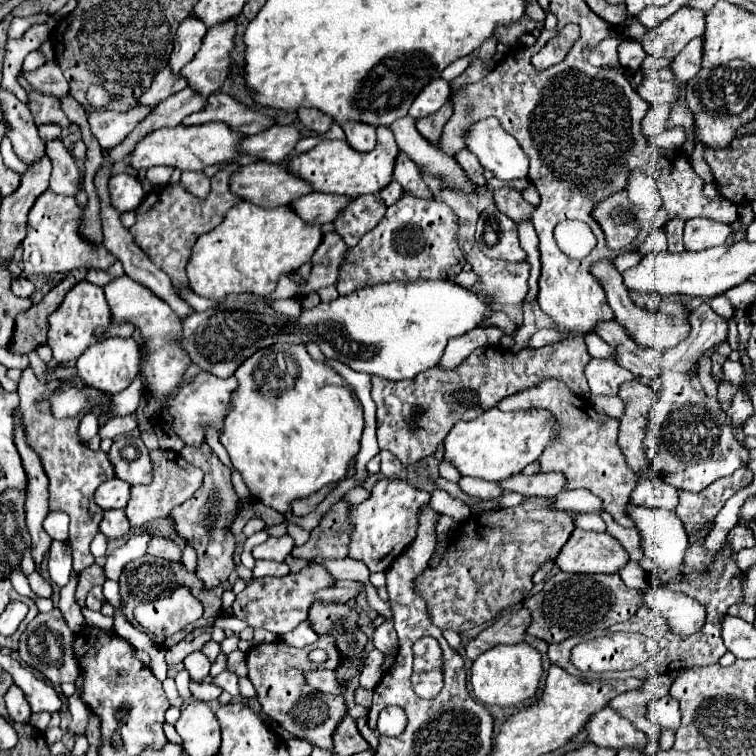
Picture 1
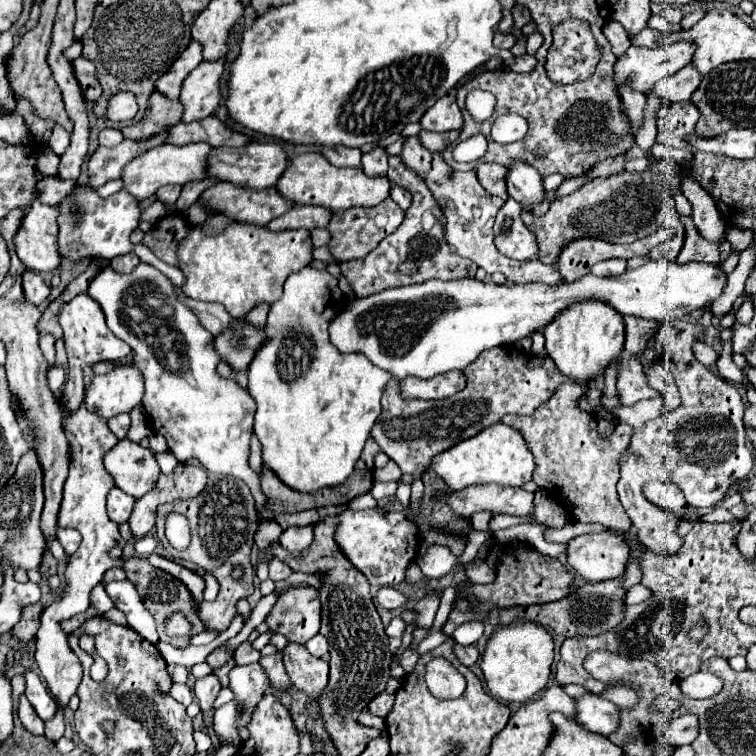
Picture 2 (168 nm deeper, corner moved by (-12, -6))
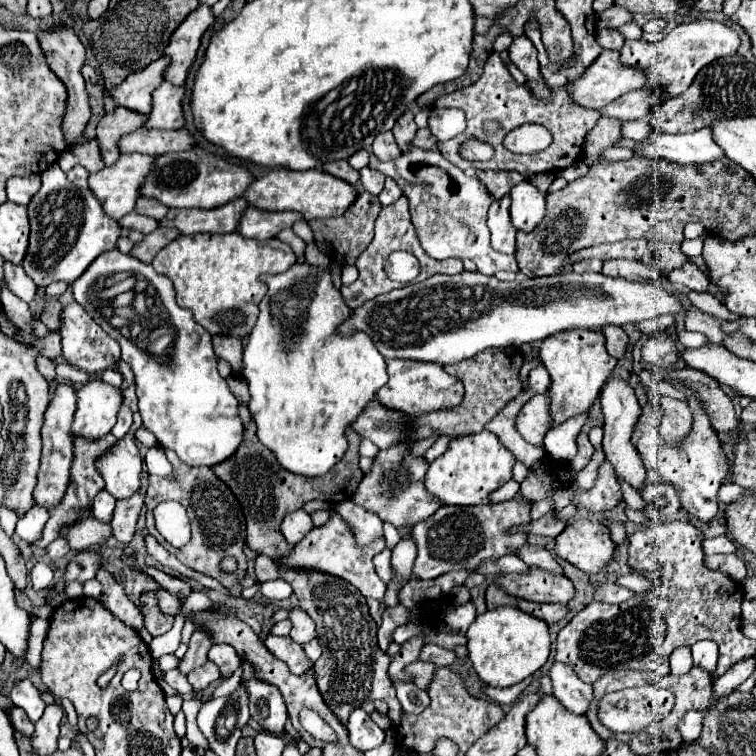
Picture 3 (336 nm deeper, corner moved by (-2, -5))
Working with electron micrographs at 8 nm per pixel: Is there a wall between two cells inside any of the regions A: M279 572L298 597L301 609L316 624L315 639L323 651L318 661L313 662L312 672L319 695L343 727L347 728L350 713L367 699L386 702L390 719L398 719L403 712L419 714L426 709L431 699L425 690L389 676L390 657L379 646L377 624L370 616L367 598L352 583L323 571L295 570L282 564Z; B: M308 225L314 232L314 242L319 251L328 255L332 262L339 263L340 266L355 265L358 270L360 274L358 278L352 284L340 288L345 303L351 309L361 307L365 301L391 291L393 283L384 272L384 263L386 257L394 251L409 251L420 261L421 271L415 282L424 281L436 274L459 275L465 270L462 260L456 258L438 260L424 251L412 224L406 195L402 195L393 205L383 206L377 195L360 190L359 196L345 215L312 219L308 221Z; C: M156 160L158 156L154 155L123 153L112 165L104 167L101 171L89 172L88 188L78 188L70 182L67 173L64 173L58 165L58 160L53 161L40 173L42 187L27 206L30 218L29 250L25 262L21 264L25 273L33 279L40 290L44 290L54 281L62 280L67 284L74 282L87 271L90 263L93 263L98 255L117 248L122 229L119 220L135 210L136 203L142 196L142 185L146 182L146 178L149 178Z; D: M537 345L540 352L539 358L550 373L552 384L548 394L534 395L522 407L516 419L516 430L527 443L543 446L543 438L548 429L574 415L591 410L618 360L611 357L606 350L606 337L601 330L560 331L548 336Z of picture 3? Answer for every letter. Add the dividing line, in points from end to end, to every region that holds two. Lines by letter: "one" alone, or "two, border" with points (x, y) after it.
A: two, border (391, 678), (390, 680), (402, 712)
B: two, border (382, 205), (374, 221), (373, 236), (365, 248), (356, 256), (355, 264)
C: two, border (89, 187), (102, 208), (118, 220)
D: two, border (548, 394), (550, 410), (553, 425)

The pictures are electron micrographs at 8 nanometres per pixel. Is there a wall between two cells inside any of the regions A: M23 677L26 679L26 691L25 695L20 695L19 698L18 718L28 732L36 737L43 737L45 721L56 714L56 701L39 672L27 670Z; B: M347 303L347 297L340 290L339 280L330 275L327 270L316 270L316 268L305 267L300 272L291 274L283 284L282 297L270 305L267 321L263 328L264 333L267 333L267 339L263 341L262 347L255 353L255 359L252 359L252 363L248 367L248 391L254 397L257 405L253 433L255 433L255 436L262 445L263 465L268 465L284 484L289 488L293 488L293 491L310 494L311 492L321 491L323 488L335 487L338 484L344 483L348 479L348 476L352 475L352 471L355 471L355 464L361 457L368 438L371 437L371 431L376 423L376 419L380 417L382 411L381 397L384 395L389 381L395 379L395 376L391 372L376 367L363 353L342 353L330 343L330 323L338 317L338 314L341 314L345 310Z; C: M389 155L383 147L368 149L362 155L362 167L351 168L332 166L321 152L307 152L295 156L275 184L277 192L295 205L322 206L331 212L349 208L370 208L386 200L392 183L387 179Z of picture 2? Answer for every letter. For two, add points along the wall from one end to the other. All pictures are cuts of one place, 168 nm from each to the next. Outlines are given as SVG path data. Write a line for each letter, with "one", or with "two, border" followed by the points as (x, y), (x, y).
A: two, border (25, 695), (32, 709), (44, 721)
B: one
C: two, border (362, 168), (368, 176), (386, 177)

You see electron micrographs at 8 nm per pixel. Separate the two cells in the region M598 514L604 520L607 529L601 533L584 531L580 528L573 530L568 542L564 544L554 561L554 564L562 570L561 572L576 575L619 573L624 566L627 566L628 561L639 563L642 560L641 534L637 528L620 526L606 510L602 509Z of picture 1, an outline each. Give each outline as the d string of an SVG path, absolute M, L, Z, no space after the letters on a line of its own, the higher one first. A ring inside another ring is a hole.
M600 510L598 514L607 526L608 535L613 536L624 545L626 552L628 552L629 561L639 563L643 557L643 549L641 548L641 534L637 528L620 526L606 510Z
M576 528L564 544L554 564L576 575L619 573L629 561L628 552L616 538L605 532Z

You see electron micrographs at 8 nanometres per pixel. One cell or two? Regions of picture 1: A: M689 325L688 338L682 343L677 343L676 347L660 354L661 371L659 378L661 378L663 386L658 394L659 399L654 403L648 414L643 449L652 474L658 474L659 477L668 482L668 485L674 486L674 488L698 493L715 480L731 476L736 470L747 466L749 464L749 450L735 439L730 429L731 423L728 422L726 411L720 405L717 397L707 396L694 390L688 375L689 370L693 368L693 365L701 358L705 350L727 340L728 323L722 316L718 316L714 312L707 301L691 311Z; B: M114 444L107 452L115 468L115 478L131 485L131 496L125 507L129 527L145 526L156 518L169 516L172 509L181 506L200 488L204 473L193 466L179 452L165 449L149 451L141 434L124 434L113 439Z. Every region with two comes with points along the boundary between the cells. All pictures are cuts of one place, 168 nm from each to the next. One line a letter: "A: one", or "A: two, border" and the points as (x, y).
A: one
B: two, border (150, 451), (149, 457), (152, 462), (151, 480), (146, 484), (131, 486)

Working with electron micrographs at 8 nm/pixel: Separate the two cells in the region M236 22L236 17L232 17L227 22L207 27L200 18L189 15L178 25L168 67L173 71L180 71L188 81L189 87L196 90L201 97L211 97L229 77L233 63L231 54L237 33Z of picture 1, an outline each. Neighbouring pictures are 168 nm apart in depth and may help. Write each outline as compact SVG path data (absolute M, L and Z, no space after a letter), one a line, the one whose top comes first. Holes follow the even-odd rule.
M189 15L178 25L169 58L169 69L180 71L200 50L209 27L198 17Z
M232 17L227 22L209 27L198 53L180 69L189 87L201 97L211 97L229 77L237 33L236 22L236 17Z

